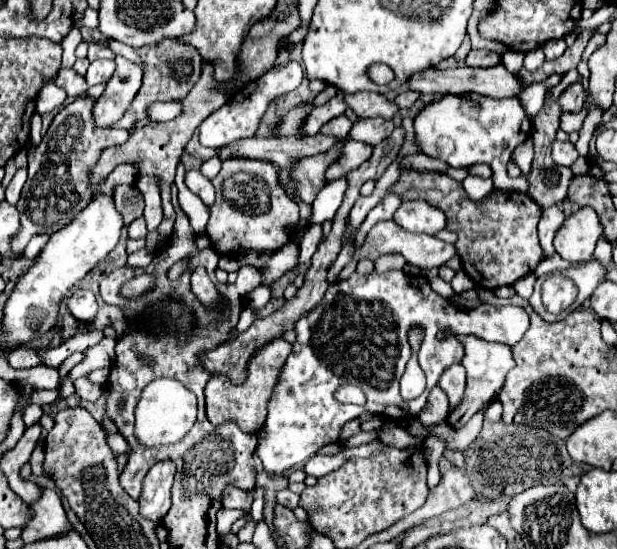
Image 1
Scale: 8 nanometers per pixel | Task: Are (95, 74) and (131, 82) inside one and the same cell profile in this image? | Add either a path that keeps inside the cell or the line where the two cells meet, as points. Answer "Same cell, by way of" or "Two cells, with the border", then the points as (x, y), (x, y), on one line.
Two cells, with the border (106, 83), (111, 79), (111, 76), (113, 76), (114, 71), (116, 70), (116, 64), (114, 60)

